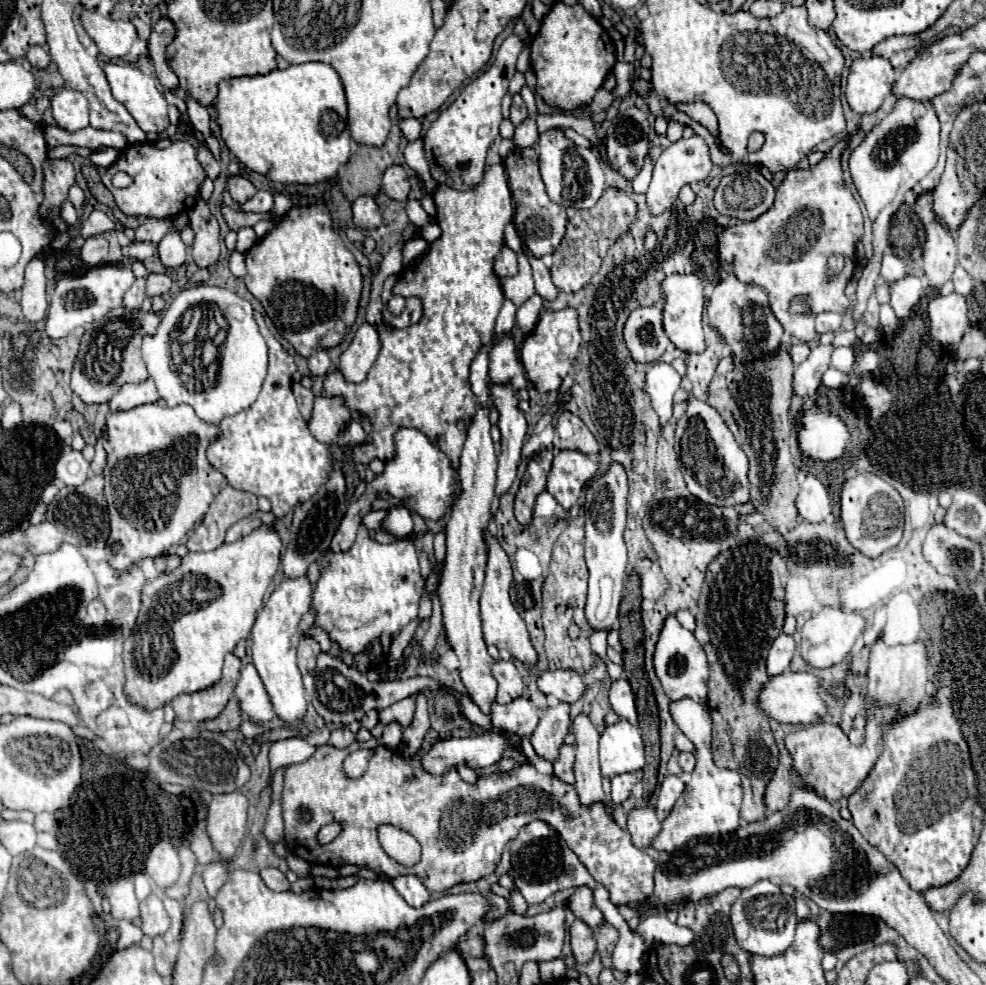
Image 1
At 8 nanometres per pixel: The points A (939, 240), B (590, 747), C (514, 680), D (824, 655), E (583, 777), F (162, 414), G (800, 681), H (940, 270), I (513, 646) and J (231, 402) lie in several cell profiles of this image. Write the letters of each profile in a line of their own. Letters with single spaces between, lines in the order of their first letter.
A H
B E
C
D
F
G
I
J

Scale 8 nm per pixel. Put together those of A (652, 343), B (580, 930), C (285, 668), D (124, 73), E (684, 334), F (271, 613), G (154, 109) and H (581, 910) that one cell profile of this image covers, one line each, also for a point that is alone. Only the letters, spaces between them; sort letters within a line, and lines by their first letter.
A
B
C F
D G
E
H

